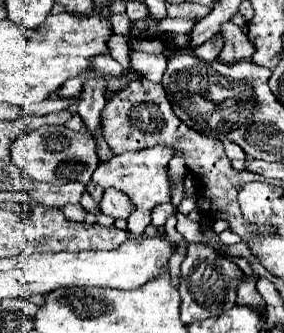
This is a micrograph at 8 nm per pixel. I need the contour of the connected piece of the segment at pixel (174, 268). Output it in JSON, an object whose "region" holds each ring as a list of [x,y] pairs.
{"region":[[[185,239],[177,243],[178,251],[169,261],[169,271],[171,276],[171,285],[177,287],[181,277],[180,265],[185,257],[187,251],[187,242]]]}

